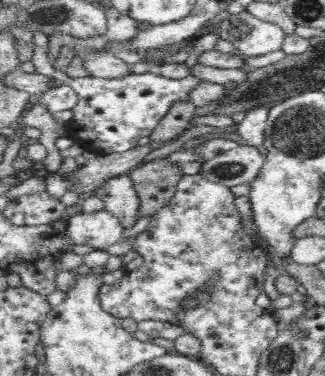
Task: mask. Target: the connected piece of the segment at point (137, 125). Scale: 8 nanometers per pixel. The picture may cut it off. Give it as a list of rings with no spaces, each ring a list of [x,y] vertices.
[[[30,31],[34,38],[35,69],[38,73],[72,87],[77,93],[79,101],[72,111],[72,121],[64,124],[72,141],[78,143],[85,151],[97,155],[112,155],[112,153],[126,153],[136,149],[136,143],[143,137],[150,137],[160,125],[162,119],[168,117],[168,112],[176,103],[190,103],[192,91],[196,91],[202,84],[207,84],[197,75],[190,74],[184,79],[168,79],[156,72],[132,74],[116,79],[84,77],[72,78],[65,69],[56,69],[48,62],[48,38],[43,31]]]

